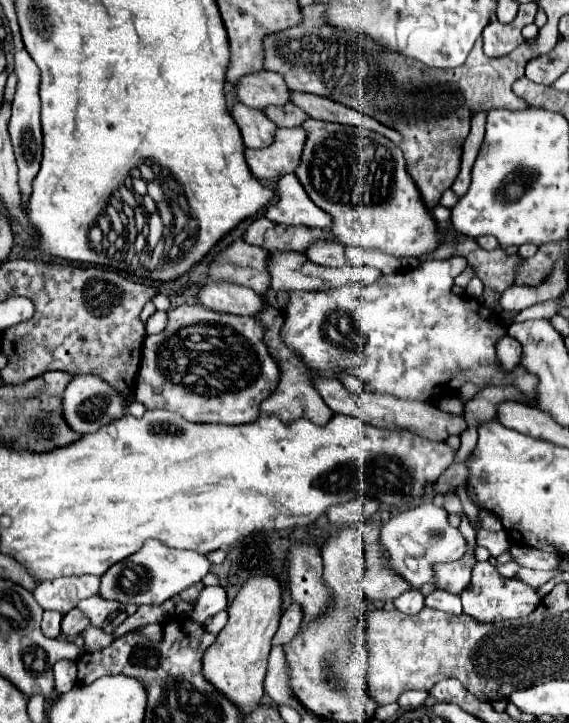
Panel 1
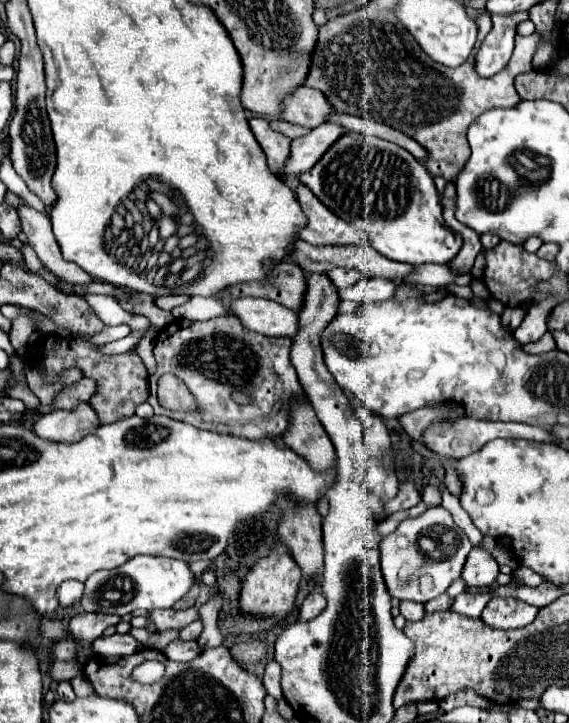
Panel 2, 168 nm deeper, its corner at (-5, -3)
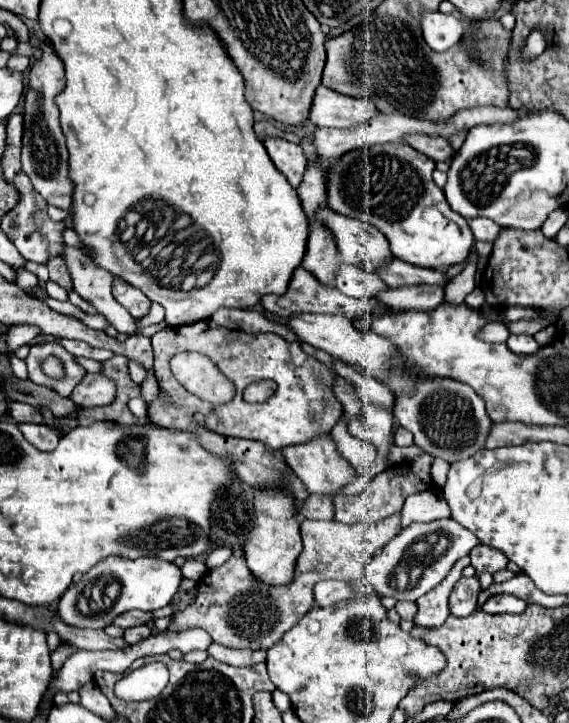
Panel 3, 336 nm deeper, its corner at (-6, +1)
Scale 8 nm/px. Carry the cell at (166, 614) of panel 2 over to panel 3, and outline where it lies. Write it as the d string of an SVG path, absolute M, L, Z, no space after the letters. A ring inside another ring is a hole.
M389 516L377 524L355 524L347 526L341 522L303 520L300 532L305 547L297 558L295 576L287 586L259 584L243 560L243 550L235 548L233 556L203 574L197 582L197 600L183 612L175 614L171 632L183 632L187 628L203 628L211 634L213 642L227 648L247 650L269 650L281 640L281 636L293 628L313 608L313 586L323 578L337 578L343 582L355 580L363 574L369 556L375 556L393 536L401 530L401 516Z

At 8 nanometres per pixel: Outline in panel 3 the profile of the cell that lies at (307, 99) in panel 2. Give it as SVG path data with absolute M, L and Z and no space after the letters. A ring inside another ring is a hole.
M321 84L315 92L309 120L319 128L351 128L351 124L363 124L363 120L371 120L377 114L379 110L375 108L373 100L343 96Z

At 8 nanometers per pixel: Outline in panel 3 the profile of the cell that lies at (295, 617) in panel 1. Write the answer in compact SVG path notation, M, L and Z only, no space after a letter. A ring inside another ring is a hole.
M321 580L315 584L315 604L317 606L333 606L341 600L351 600L355 598L355 590L347 582L339 580Z

